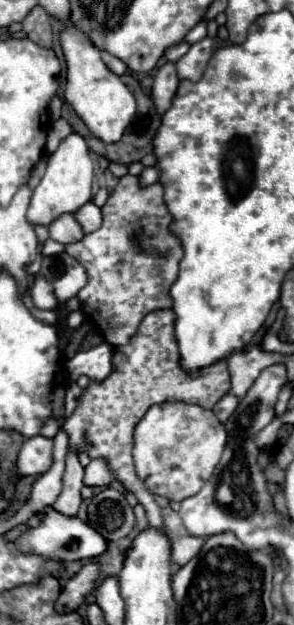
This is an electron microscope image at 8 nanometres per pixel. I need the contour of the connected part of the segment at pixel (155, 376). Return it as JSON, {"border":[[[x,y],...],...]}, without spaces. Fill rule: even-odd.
{"border":[[[158,309],[148,313],[136,335],[120,347],[114,347],[112,355],[112,371],[104,381],[90,381],[84,395],[78,401],[74,413],[62,423],[62,429],[68,433],[68,445],[76,451],[86,451],[90,459],[104,459],[114,473],[114,477],[136,495],[138,503],[144,505],[148,523],[152,527],[160,527],[172,541],[172,561],[178,565],[186,565],[192,557],[196,557],[204,545],[204,539],[192,539],[184,531],[184,523],[176,511],[172,511],[170,501],[160,495],[152,495],[142,479],[134,471],[132,447],[134,447],[134,427],[144,417],[144,413],[156,403],[174,403],[186,401],[200,405],[204,409],[212,409],[228,391],[230,391],[230,375],[226,369],[226,361],[216,361],[208,367],[202,367],[196,377],[186,373],[180,367],[180,351],[174,335],[174,311]]]}

